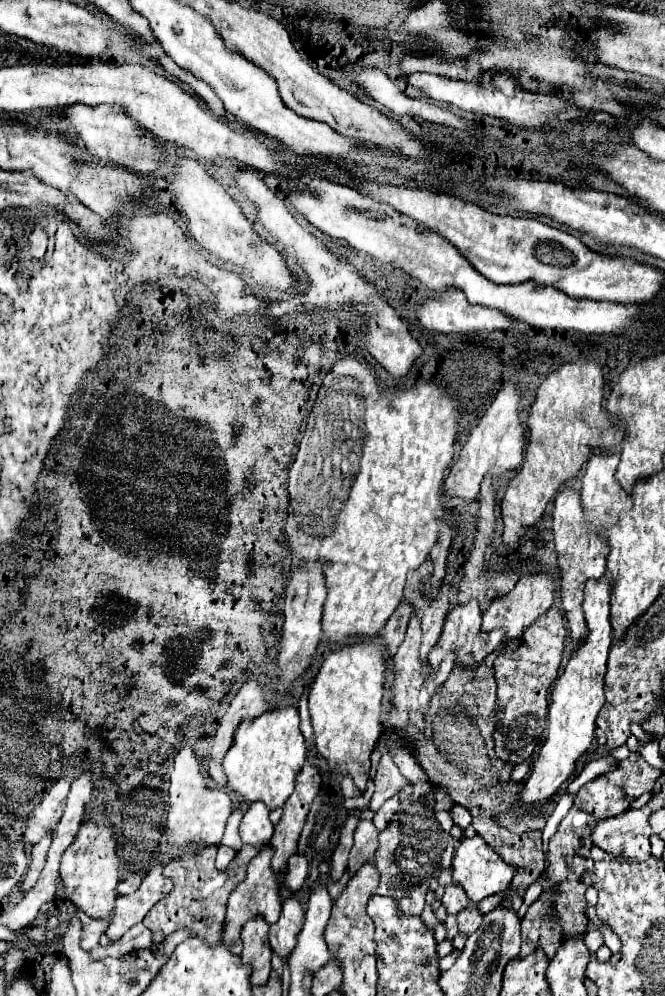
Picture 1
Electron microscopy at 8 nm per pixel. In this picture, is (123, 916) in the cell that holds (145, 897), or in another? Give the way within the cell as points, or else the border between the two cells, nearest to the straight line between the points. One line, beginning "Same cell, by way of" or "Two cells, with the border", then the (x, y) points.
Same cell, by way of (143, 908)

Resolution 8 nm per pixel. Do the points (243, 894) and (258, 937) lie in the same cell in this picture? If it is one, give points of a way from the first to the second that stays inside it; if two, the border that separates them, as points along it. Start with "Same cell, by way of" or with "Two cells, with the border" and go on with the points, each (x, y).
Two cells, with the border (241, 955), (243, 950), (241, 931), (244, 927), (244, 924), (248, 920), (251, 920), (256, 914), (263, 914), (265, 921), (269, 925)

